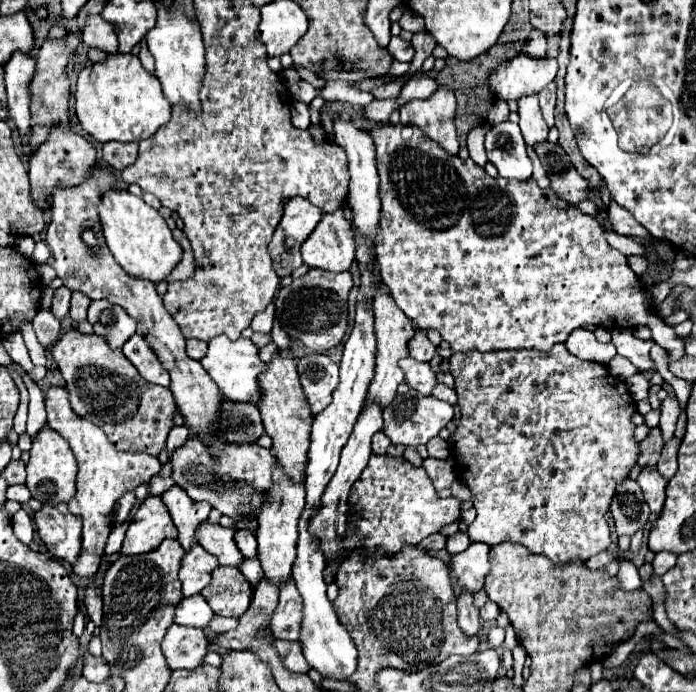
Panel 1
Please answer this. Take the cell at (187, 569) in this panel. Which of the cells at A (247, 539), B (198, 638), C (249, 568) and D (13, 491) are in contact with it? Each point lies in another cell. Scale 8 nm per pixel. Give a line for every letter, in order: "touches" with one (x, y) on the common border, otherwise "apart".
A: apart
B: apart
C: apart
D: apart

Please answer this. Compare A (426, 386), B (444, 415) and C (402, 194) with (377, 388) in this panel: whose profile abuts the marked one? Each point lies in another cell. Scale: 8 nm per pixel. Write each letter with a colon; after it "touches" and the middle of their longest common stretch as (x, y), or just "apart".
A: touches (401, 367)
B: touches (390, 402)
C: touches (401, 309)

